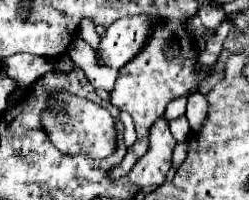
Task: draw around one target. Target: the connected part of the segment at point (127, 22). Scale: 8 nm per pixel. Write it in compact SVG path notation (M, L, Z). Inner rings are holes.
M127 17L111 23L101 35L97 49L101 65L121 69L147 41L147 29L151 29L149 17Z

